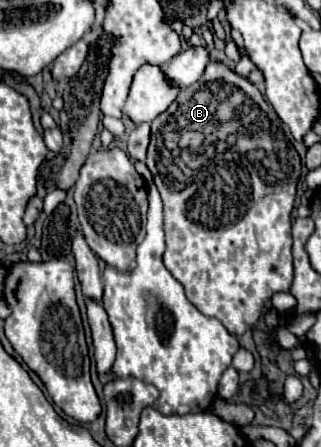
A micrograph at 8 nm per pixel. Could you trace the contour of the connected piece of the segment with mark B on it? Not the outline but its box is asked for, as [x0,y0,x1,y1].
[147,62,301,334]

